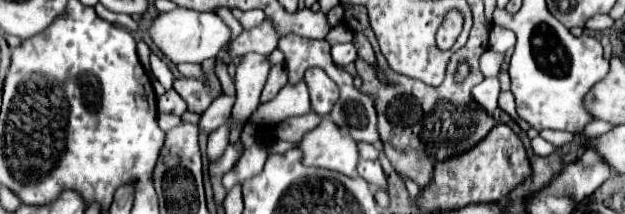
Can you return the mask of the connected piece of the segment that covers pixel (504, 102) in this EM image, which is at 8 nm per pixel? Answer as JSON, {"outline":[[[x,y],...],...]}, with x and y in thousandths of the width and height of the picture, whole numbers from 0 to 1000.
{"outline":[[[802,430],[798,439],[798,505],[805,514],[805,523],[811,523],[830,589],[834,589],[834,607],[846,607],[846,589],[827,542],[827,523],[824,523],[824,477],[821,477],[821,439],[818,430]]]}

